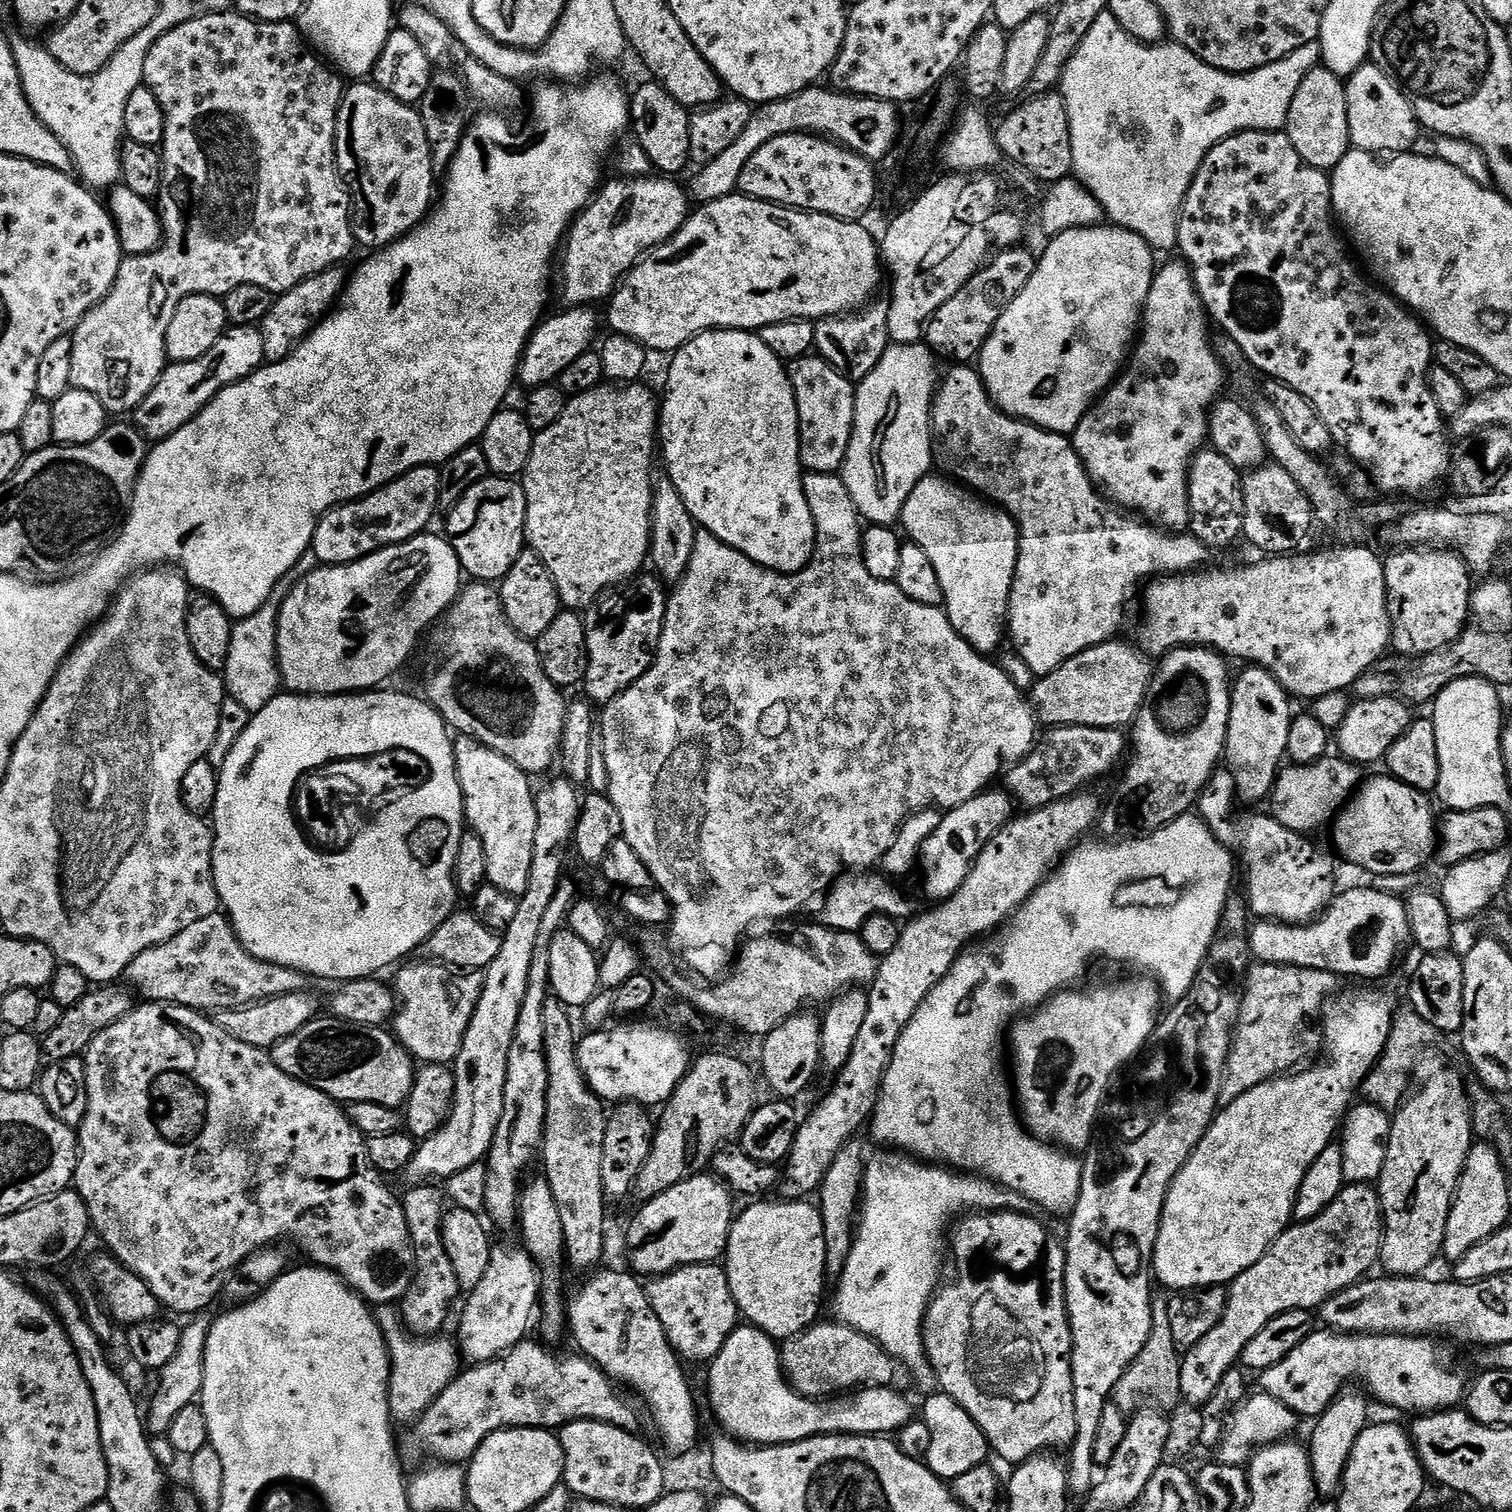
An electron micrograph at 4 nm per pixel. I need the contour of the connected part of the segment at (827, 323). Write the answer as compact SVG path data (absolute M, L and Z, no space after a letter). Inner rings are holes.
M873 302L855 312L843 316L827 316L824 320L815 321L816 347L815 351L838 374L848 380L859 382L882 362L882 354L886 354L889 346L888 338L888 305L887 303Z

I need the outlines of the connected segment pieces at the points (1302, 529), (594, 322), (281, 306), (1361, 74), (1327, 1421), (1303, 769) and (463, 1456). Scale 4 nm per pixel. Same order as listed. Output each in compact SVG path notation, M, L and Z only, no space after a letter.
M1265 462L1251 469L1244 476L1244 497L1246 498L1246 518L1244 519L1245 541L1249 540L1260 554L1269 557L1287 556L1301 551L1314 525L1314 513L1310 498L1302 494L1302 486L1282 470L1282 466Z
M568 306L563 310L565 312L560 312L557 316L549 315L541 320L539 326L532 332L531 339L528 340L524 357L520 359L520 371L518 373L519 383L521 385L524 383L525 389L540 388L544 384L559 381L562 370L566 370L566 366L570 366L570 362L574 362L574 358L578 358L578 354L586 354L597 343L596 331L599 330L600 324L602 328L602 316L601 313L600 316L596 313L597 309L595 307Z
M333 266L298 282L290 290L279 293L270 306L270 314L259 324L262 334L262 350L265 361L276 364L284 360L298 345L311 334L312 329L336 307L340 295L344 293L346 272L343 267Z
M1365 62L1357 72L1347 77L1344 93L1353 149L1373 154L1404 154L1422 133L1422 125L1416 119L1416 112L1412 109L1412 102L1405 89L1376 64Z
M1345 1390L1337 1396L1321 1416L1315 1417L1312 1428L1312 1441L1307 1441L1308 1457L1312 1463L1312 1477L1316 1483L1317 1493L1321 1497L1335 1497L1339 1493L1341 1484L1344 1483L1344 1471L1348 1465L1350 1454L1354 1450L1354 1442L1358 1442L1358 1434L1370 1423L1368 1417L1367 1395Z
M1329 754L1310 764L1290 764L1276 777L1268 800L1271 816L1295 832L1312 834L1315 828L1331 823L1349 797L1363 783L1363 767L1338 754Z
M526 1338L514 1346L499 1360L486 1364L474 1364L465 1367L460 1375L431 1407L415 1421L416 1432L408 1432L398 1444L401 1461L405 1465L419 1465L423 1456L432 1456L433 1461L442 1464L467 1465L473 1454L490 1438L490 1434L501 1432L503 1428L546 1428L559 1430L571 1420L601 1420L624 1428L627 1432L639 1433L640 1412L623 1396L625 1393L612 1381L597 1364L583 1355L555 1356L543 1348L543 1343L535 1344L532 1338Z

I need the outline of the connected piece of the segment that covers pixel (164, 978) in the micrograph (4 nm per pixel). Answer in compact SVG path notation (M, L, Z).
M223 911L201 918L194 926L186 926L182 934L174 934L174 938L138 954L124 971L123 979L129 989L140 991L145 1001L175 1004L177 1008L192 1008L205 1014L245 1008L247 1004L260 1004L282 994L298 994L310 988L309 977L304 973L254 958L254 954L242 946Z

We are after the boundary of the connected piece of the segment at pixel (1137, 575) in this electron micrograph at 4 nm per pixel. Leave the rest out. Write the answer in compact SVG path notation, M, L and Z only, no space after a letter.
M952 366L948 373L943 373L942 379L939 381L938 387L936 389L936 394L932 398L932 459L934 461L935 467L939 469L941 473L947 474L951 479L957 482L963 482L971 491L979 494L981 497L987 498L991 503L1001 507L1005 512L1008 512L1013 520L1016 522L1016 529L1020 532L1020 553L1018 554L1018 562L1016 563L1016 573L1014 574L1014 582L1012 583L1012 589L1010 590L1010 598L1008 599L1008 622L1006 625L1007 635L1010 637L1010 644L1016 647L1016 652L1020 655L1020 660L1033 672L1033 677L1039 678L1045 676L1046 674L1054 674L1054 670L1058 670L1058 666L1062 666L1062 662L1066 662L1070 658L1074 658L1074 654L1082 654L1082 650L1090 650L1094 646L1099 644L1104 644L1108 640L1113 639L1117 635L1116 632L1124 624L1124 607L1131 602L1132 599L1137 599L1138 589L1147 581L1149 578L1161 576L1171 576L1173 574L1187 574L1193 570L1199 569L1200 564L1203 562L1207 556L1210 556L1209 549L1205 548L1203 542L1197 538L1197 536L1191 534L1177 534L1170 531L1165 531L1163 528L1156 527L1155 524L1148 523L1147 520L1123 509L1116 507L1111 500L1105 498L1100 489L1092 483L1091 478L1088 476L1088 471L1084 468L1084 464L1080 461L1080 456L1076 452L1076 447L1073 446L1071 439L1067 435L1058 432L1047 432L1044 428L1038 427L1036 424L1030 424L1027 420L1018 420L1015 416L1007 416L1001 408L997 408L996 404L990 398L990 394L986 390L986 386L982 382L979 371L972 366Z

